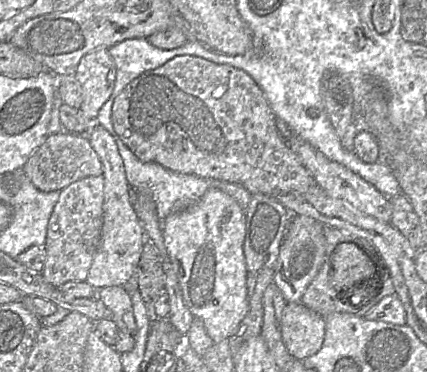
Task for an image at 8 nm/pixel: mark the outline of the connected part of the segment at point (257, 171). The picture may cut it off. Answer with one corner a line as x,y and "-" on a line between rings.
190,55
176,56
132,80
114,99
111,120
116,134
142,162
158,163
182,174
235,183
251,195
303,194
318,186
279,134
276,117
262,90
248,74
229,65

